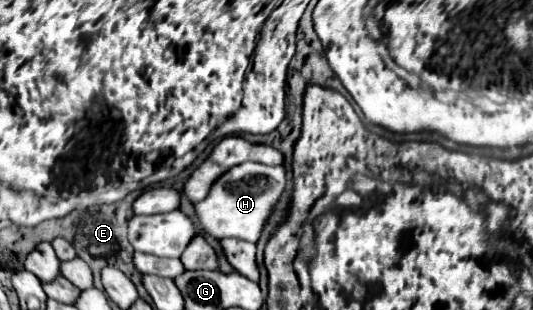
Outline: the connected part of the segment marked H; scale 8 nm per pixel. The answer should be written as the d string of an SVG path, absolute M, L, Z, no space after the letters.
M241 163L215 181L213 191L209 193L207 199L195 203L197 217L203 229L215 239L237 237L257 243L265 223L269 221L277 201L285 191L285 183L287 179L283 167L271 167L263 163Z

